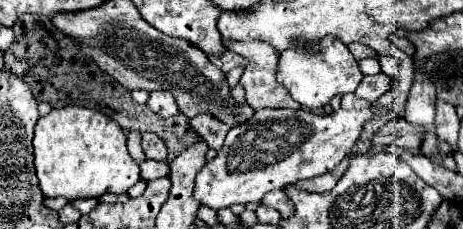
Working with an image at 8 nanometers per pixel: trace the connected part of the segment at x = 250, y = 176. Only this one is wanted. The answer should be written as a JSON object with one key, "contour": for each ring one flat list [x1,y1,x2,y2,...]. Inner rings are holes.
{"contour":[[375,106,363,110,341,108,325,116,307,110,257,110,249,122,229,130,221,154,207,162,197,174,193,196,213,210,233,204,259,204,271,190,331,172,347,154,353,152,363,126,375,116]]}

